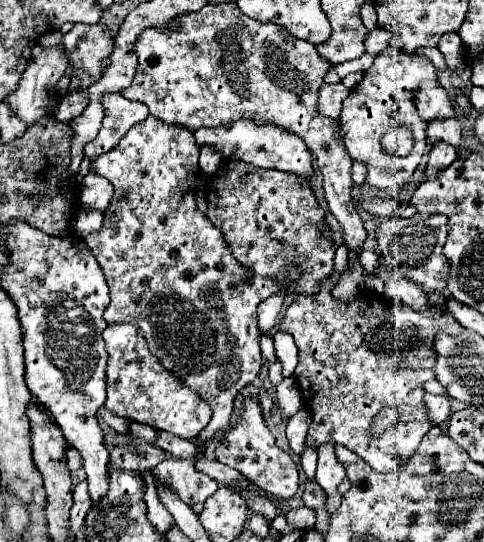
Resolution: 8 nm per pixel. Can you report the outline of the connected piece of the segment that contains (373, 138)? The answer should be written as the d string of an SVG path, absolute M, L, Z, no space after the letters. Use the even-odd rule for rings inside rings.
M387 47L381 55L375 57L373 65L363 73L363 81L351 89L351 95L343 101L343 111L339 117L341 139L353 161L361 161L367 167L365 183L377 189L399 189L403 187L413 171L419 167L425 147L427 147L427 121L419 117L417 107L413 105L413 91L421 81L435 81L437 69L425 55L403 53L397 47ZM391 127L407 127L413 133L413 149L407 157L389 155L381 139L389 133Z

